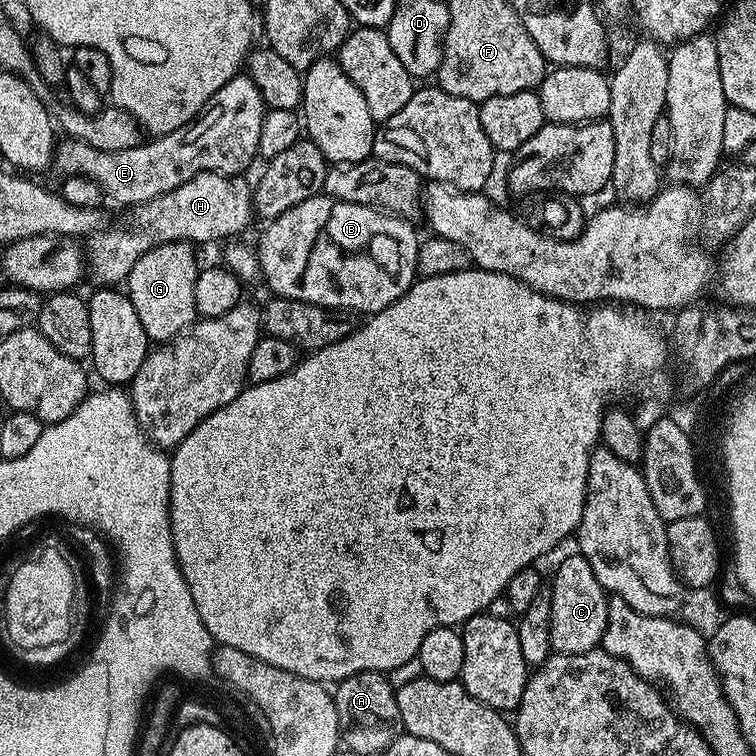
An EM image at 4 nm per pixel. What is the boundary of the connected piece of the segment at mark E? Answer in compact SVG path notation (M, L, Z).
M238 74L230 82L226 82L226 86L218 90L218 94L208 99L207 107L195 120L183 124L178 130L165 136L145 139L130 150L94 150L94 146L86 146L86 142L61 139L54 152L54 168L57 168L64 178L84 176L88 180L93 180L105 197L116 204L128 204L127 206L145 204L158 198L158 194L170 194L170 190L178 190L182 182L190 182L190 178L203 172L220 172L224 176L247 173L252 159L257 159L260 150L258 137L262 134L265 111L266 105L258 86L254 86L254 82L247 74Z

